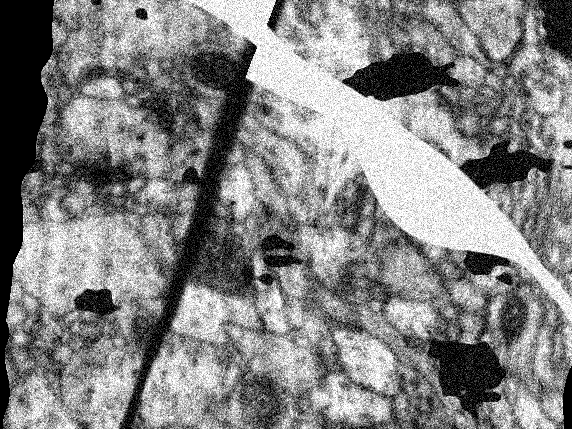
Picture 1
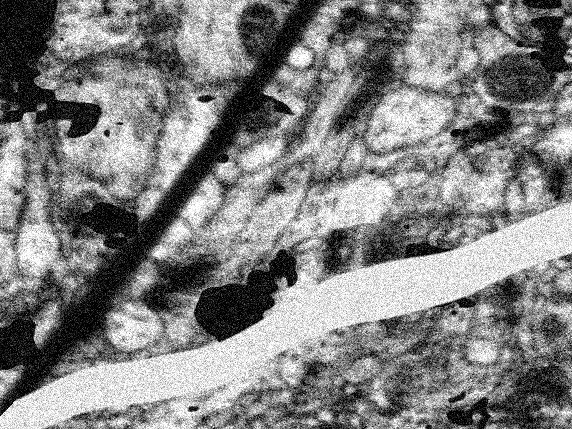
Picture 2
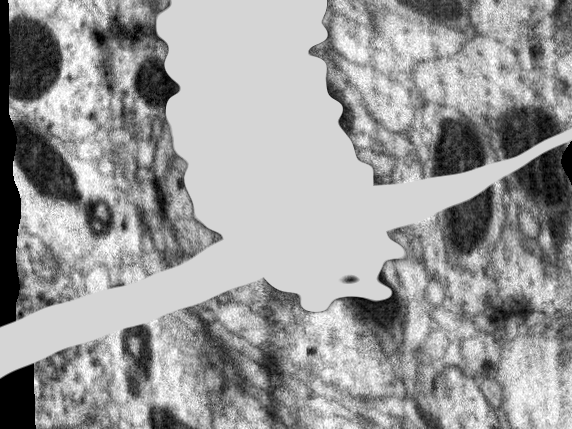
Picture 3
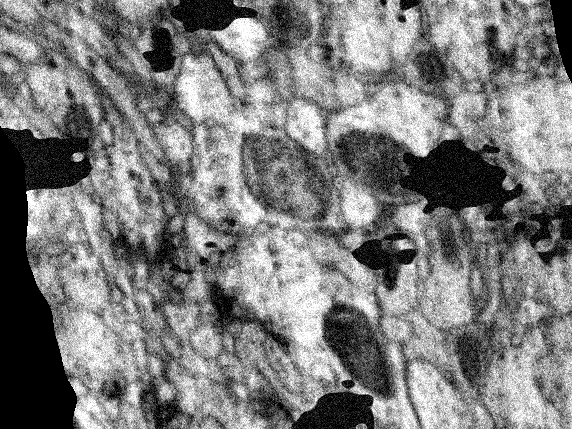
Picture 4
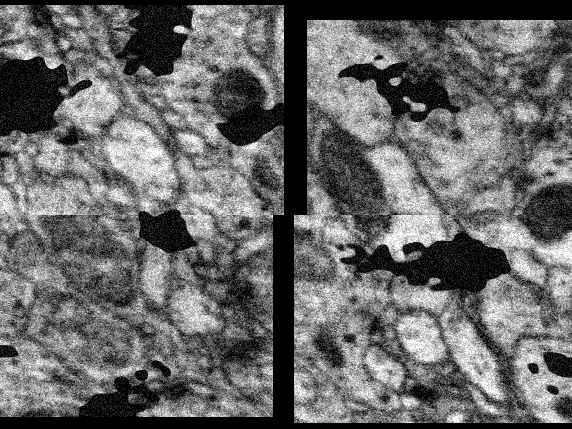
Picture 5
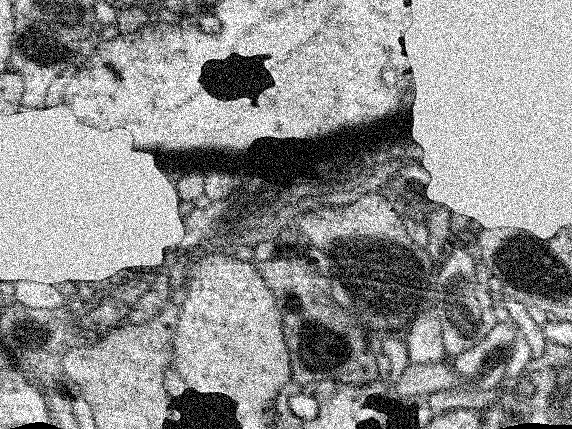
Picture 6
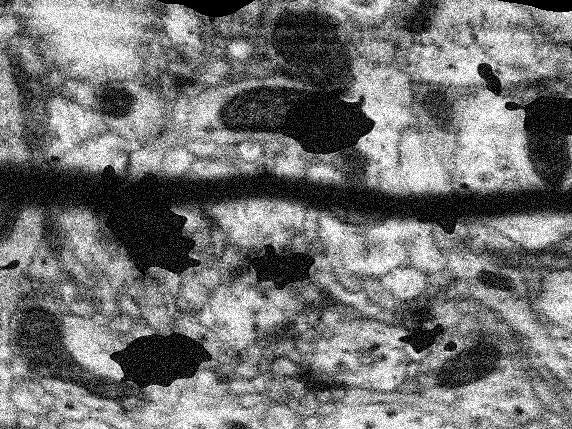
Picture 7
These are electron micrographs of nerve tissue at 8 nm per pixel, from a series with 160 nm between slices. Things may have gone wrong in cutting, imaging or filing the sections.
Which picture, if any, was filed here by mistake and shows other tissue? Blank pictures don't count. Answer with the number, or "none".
6

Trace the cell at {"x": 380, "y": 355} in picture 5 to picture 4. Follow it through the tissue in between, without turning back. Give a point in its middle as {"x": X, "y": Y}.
{"x": 178, "y": 143}

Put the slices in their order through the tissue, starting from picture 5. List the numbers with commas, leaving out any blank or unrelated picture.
5, 2, 1, 4, 7, 3

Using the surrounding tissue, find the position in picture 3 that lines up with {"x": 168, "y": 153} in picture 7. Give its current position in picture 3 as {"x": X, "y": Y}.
{"x": 440, "y": 316}

